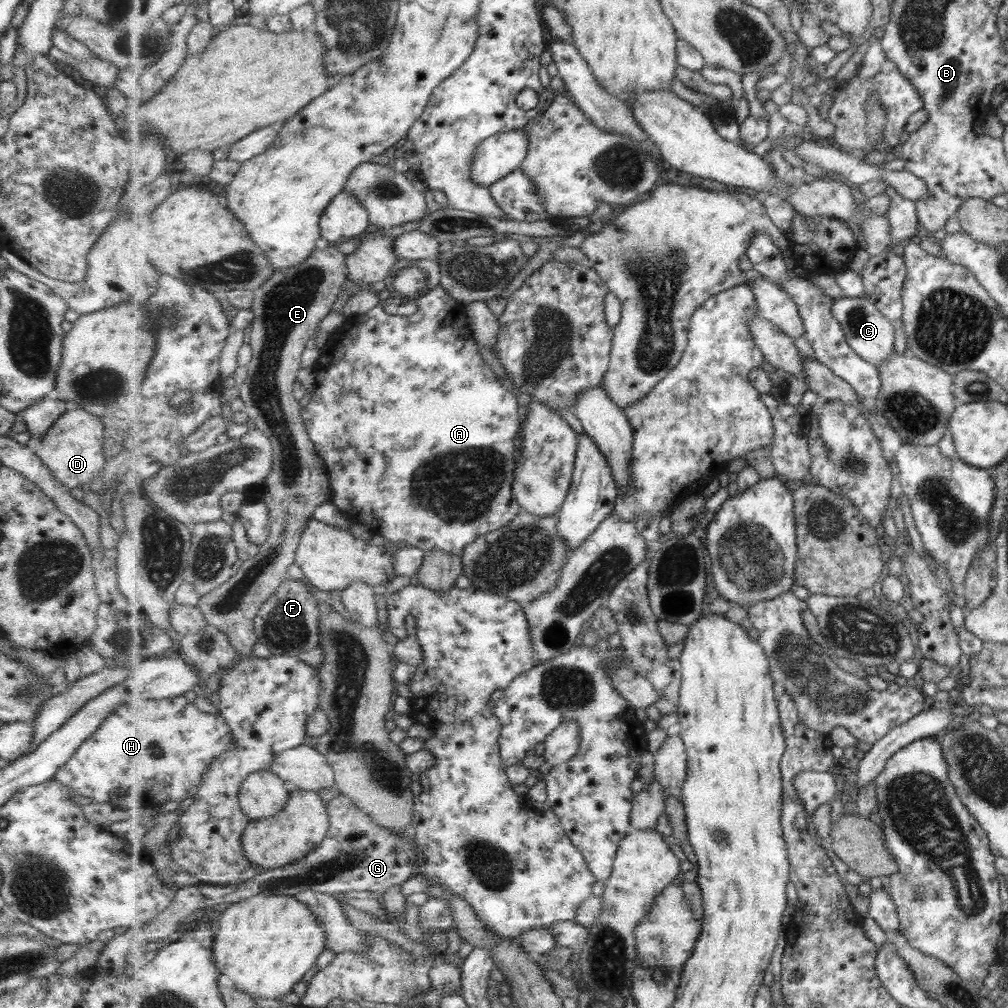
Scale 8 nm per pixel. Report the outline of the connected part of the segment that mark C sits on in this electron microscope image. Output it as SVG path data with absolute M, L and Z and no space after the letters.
M843 297L832 304L835 318L844 327L848 343L861 355L861 358L871 362L875 367L881 368L895 350L895 325L877 309L868 299Z

